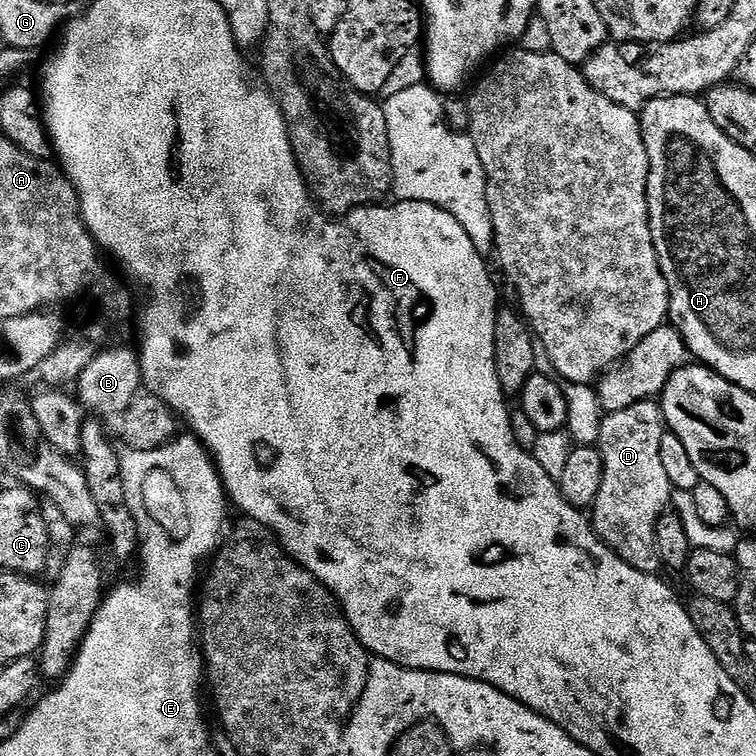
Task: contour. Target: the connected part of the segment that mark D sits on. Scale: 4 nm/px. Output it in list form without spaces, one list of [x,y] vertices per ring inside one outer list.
[[[655,399],[643,400],[634,406],[626,406],[626,410],[607,413],[601,422],[601,434],[598,449],[604,469],[602,484],[598,489],[596,500],[590,507],[592,528],[615,552],[634,570],[651,572],[661,571],[662,565],[659,550],[656,548],[656,527],[660,516],[669,511],[672,503],[673,486],[666,474],[666,466],[658,453],[662,450],[662,434],[666,430],[664,412]]]

